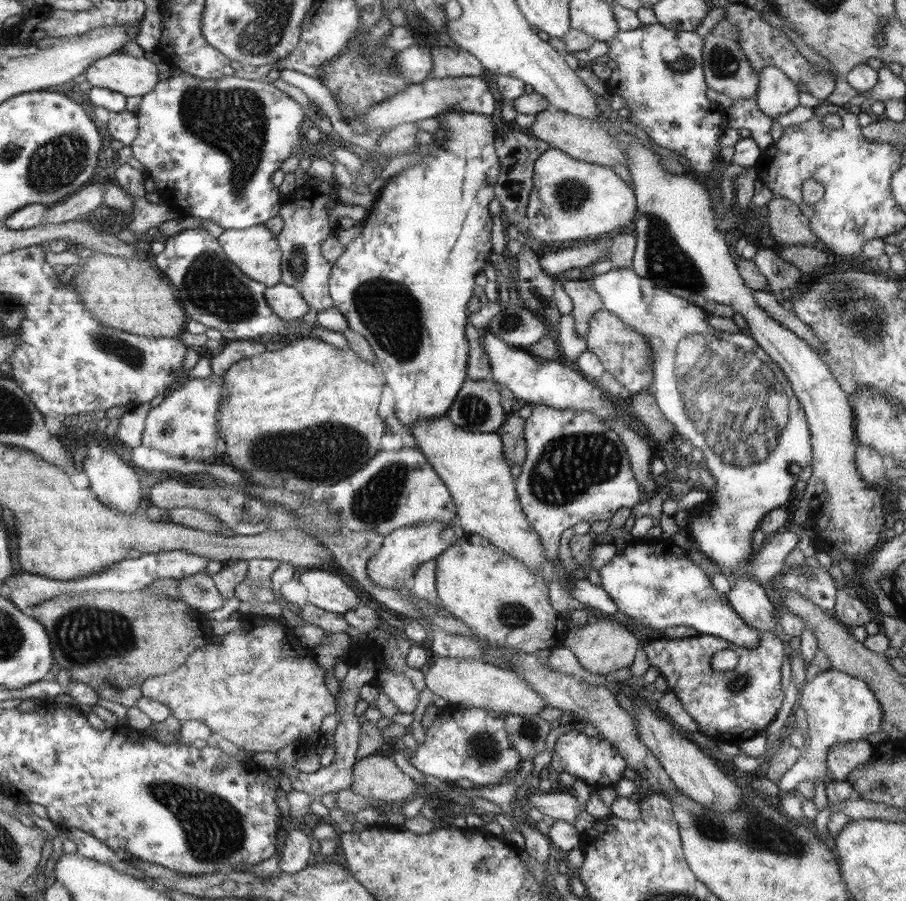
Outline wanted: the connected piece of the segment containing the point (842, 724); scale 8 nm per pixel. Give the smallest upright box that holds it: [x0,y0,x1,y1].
[778,669,883,795]

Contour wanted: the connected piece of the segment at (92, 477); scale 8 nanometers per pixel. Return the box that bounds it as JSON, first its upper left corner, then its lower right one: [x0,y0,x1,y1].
[81,449,142,513]

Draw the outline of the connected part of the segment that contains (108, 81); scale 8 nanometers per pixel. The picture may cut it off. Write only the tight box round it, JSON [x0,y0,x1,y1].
[84,51,158,98]

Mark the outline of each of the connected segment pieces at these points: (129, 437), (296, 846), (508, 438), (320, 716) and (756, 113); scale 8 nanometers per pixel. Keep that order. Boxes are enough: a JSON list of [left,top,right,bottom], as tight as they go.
[[115,401,155,449],[278,825,315,874],[498,412,527,470],[141,618,338,752],[726,98,775,149]]

